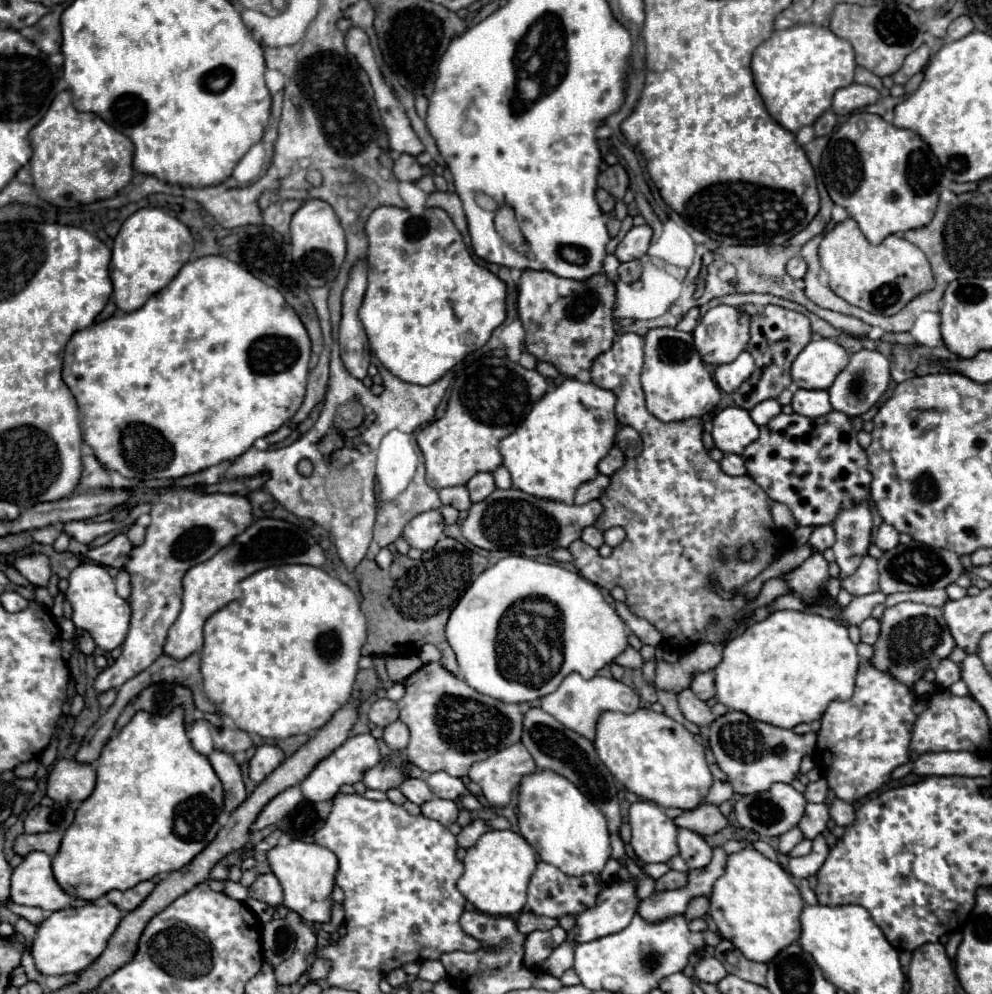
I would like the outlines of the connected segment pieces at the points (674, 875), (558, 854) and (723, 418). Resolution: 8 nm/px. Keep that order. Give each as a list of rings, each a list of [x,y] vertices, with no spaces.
[[[668,870],[664,876],[660,876],[656,880],[656,892],[664,892],[664,890],[678,890],[684,888],[688,882],[688,872],[676,872],[676,870]]]
[[[544,770],[522,778],[518,794],[518,826],[542,862],[560,868],[566,876],[600,874],[610,860],[610,834],[604,814],[566,778]]]
[[[728,406],[722,408],[714,420],[714,430],[712,438],[714,444],[726,454],[742,454],[742,450],[758,438],[758,426],[750,418],[750,412],[738,406]]]

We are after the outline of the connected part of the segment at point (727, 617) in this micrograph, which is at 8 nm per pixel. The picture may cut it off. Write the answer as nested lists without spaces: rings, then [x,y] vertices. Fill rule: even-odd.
[[[628,332],[628,334],[620,334],[614,340],[612,348],[608,352],[602,352],[590,368],[592,384],[612,390],[616,394],[616,418],[622,424],[632,426],[640,432],[642,452],[636,458],[628,458],[626,464],[610,476],[612,482],[600,498],[604,512],[598,518],[596,526],[600,530],[608,530],[612,526],[624,526],[626,540],[620,546],[616,546],[608,558],[602,558],[596,548],[584,544],[582,540],[574,540],[568,546],[572,554],[572,564],[578,568],[580,574],[584,568],[582,576],[600,588],[610,586],[612,590],[614,586],[622,586],[626,590],[626,604],[632,610],[632,614],[648,620],[654,628],[662,628],[658,632],[664,636],[666,646],[674,650],[690,650],[702,642],[724,644],[742,620],[746,624],[752,622],[754,614],[744,612],[744,608],[752,600],[746,598],[744,594],[736,594],[730,600],[718,598],[716,592],[708,590],[706,582],[710,578],[716,578],[724,590],[736,592],[740,586],[754,580],[774,560],[778,560],[782,552],[790,550],[792,544],[788,536],[780,528],[776,528],[772,520],[770,508],[774,500],[750,476],[722,474],[718,462],[714,462],[708,456],[702,444],[704,428],[700,418],[688,418],[682,422],[662,422],[648,412],[644,404],[644,392],[640,386],[642,364],[644,364],[644,338],[634,332]],[[684,536],[688,536],[688,568],[684,568],[686,552],[684,552],[684,540],[680,540]],[[748,542],[756,544],[758,548],[756,558],[750,562],[736,560],[736,550]]]

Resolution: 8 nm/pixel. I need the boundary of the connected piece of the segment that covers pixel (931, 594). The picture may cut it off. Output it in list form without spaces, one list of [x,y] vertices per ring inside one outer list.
[[[926,588],[926,590],[914,590],[914,592],[900,592],[900,594],[890,594],[886,598],[886,608],[904,602],[904,600],[912,600],[912,602],[922,602],[922,604],[930,604],[930,606],[944,606],[948,602],[948,594],[944,590],[936,590],[936,588]]]

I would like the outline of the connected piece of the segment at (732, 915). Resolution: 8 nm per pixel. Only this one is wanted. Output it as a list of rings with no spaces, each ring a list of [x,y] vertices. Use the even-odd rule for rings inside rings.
[[[748,848],[736,854],[730,854],[724,874],[714,882],[710,894],[710,916],[718,924],[722,938],[730,940],[748,960],[754,962],[770,962],[780,950],[790,946],[794,940],[800,938],[800,912],[804,908],[804,900],[792,880],[792,876],[778,864],[762,856],[758,850]]]

